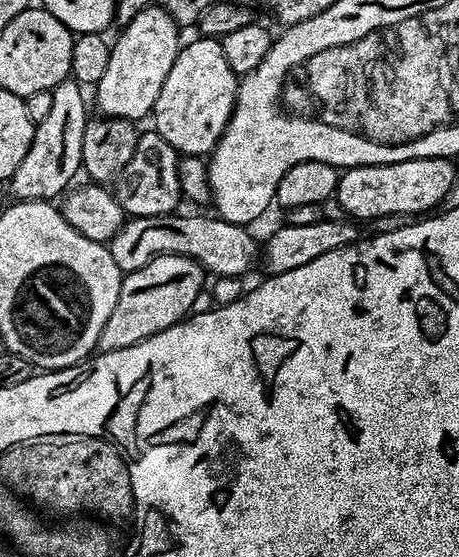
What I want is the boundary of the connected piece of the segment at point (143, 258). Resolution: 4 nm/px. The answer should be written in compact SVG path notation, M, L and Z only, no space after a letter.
M172 212L159 217L130 217L108 242L112 259L116 259L116 267L120 267L123 274L131 273L164 253L191 257L214 277L242 277L253 267L254 256L260 253L260 245L254 242L249 228L228 223L217 215L178 216L177 212Z

